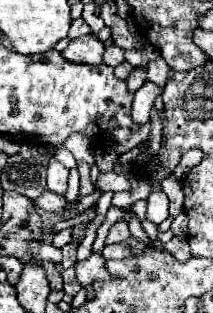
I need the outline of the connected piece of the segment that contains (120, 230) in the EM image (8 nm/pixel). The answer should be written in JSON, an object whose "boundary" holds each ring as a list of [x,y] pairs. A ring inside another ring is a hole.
{"boundary":[[[117,220],[105,238],[105,244],[115,244],[115,242],[122,242],[125,238],[129,238],[129,226],[127,220]]]}

